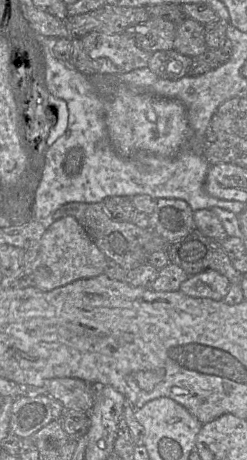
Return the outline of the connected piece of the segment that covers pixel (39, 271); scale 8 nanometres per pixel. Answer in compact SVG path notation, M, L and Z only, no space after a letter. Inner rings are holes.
M72 216L47 224L39 242L40 263L34 272L33 287L48 292L79 279L96 277L103 273L106 256L89 237L83 226Z

